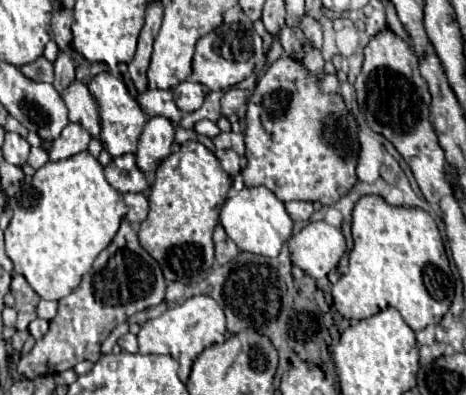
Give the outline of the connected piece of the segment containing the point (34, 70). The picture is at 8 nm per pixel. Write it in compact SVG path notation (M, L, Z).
M40 56L36 62L32 62L32 64L24 64L24 66L20 66L20 72L26 76L26 78L30 78L30 80L34 80L34 82L52 82L54 80L54 64L52 62L48 62L44 56Z

